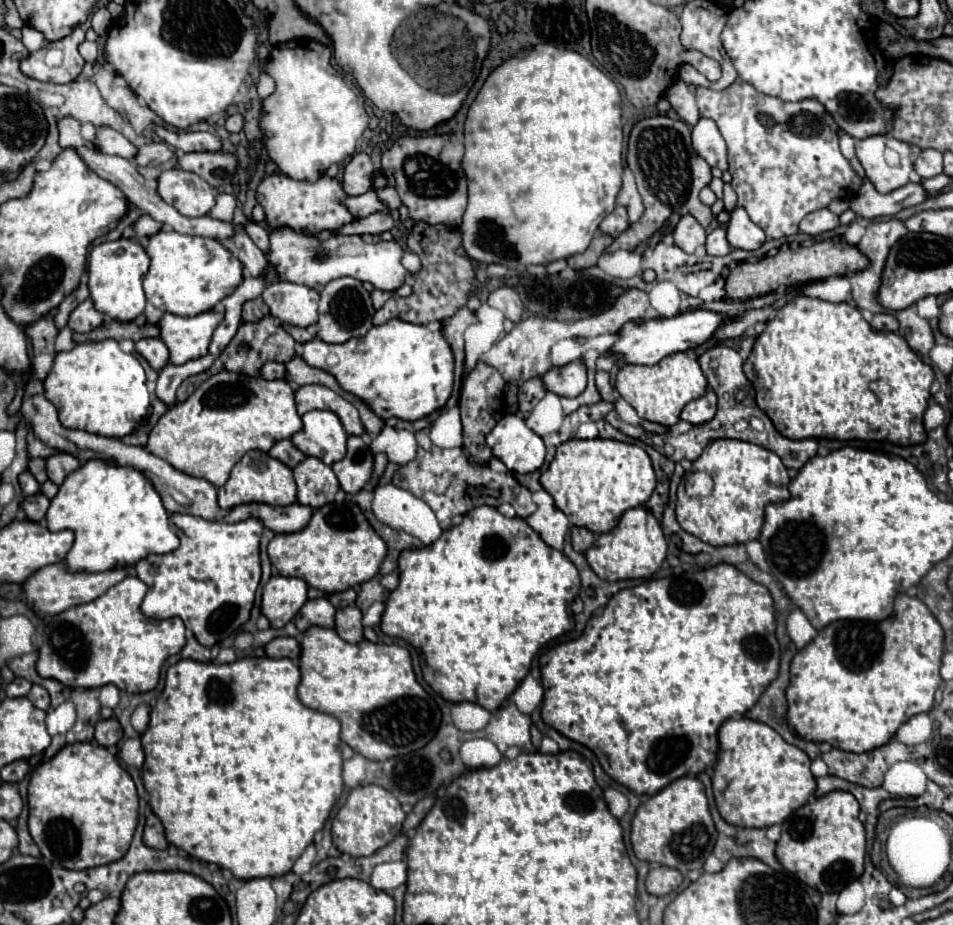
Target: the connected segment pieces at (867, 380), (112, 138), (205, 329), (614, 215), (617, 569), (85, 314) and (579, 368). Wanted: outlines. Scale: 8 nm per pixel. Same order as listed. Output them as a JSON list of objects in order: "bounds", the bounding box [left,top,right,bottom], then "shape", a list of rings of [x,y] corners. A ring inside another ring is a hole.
[{"bounds":[744,296,934,446],"shape":[[[796,296],[792,298],[784,308],[780,308],[776,312],[776,316],[772,320],[768,320],[764,332],[756,338],[754,348],[748,356],[748,360],[744,362],[744,374],[746,378],[752,382],[754,392],[756,392],[756,402],[758,408],[768,414],[768,418],[774,422],[776,430],[790,438],[790,440],[804,440],[804,438],[822,438],[822,440],[886,440],[892,444],[900,444],[900,446],[914,446],[914,444],[922,444],[926,440],[926,430],[922,428],[922,414],[928,408],[930,402],[930,384],[934,380],[934,372],[928,364],[924,364],[922,360],[928,362],[928,352],[934,346],[934,336],[932,330],[928,326],[928,322],[924,318],[920,318],[916,314],[916,308],[906,308],[900,312],[894,312],[896,320],[900,322],[900,334],[896,332],[878,332],[874,330],[862,316],[860,310],[848,304],[834,304],[834,302],[824,302],[820,298],[810,298],[810,296]]]},{"bounds":[96,128,138,160],"shape":[[[100,128],[98,136],[96,136],[96,146],[104,152],[104,154],[114,154],[114,156],[122,156],[126,160],[132,160],[138,154],[138,148],[126,140],[120,132],[112,130],[112,128]]]},{"bounds":[160,312,224,364],"shape":[[[202,312],[186,318],[176,314],[164,314],[160,318],[160,338],[170,348],[170,362],[184,364],[192,358],[200,358],[208,352],[214,330],[224,320],[224,312]]]},{"bounds":[600,206,630,238],"shape":[[[616,206],[614,212],[610,212],[610,214],[602,220],[600,230],[602,230],[604,234],[616,238],[616,236],[620,236],[628,226],[630,226],[630,222],[628,222],[626,208],[624,208],[624,206]]]},{"bounds":[586,508,666,580],"shape":[[[630,508],[622,514],[616,528],[604,532],[596,542],[586,550],[586,560],[590,568],[602,580],[638,580],[650,578],[666,560],[666,540],[660,528],[660,522],[646,508]]]},{"bounds":[68,298,104,332],"shape":[[[88,298],[88,300],[84,300],[82,304],[78,304],[78,308],[70,314],[68,326],[70,326],[74,332],[90,332],[90,330],[98,328],[102,322],[104,322],[104,314],[100,314],[100,312],[94,308],[94,302]]]},{"bounds":[542,360,586,396],"shape":[[[574,360],[566,366],[554,366],[542,376],[542,382],[546,384],[546,390],[556,392],[558,396],[578,396],[586,388],[586,364]]]}]

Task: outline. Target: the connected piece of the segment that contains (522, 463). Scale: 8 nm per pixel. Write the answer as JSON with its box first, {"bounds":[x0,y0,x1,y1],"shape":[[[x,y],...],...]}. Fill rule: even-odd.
{"bounds":[486,414,546,474],"shape":[[[506,414],[486,436],[486,444],[494,456],[500,458],[510,472],[530,474],[544,464],[546,448],[542,438],[532,432],[524,418]]]}

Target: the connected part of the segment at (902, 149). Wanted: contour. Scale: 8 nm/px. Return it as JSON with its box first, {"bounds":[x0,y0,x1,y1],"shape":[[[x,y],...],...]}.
{"bounds":[856,134,914,194],"shape":[[[888,134],[858,140],[856,158],[860,160],[868,180],[882,194],[906,186],[914,172],[912,146]]]}

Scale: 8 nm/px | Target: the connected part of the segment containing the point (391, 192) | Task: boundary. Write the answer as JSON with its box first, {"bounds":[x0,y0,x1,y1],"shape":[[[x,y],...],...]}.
{"bounds":[382,186,400,210],"shape":[[[386,186],[382,188],[382,202],[390,208],[390,210],[396,210],[400,206],[400,198],[398,198],[398,192],[392,188],[392,186]]]}

